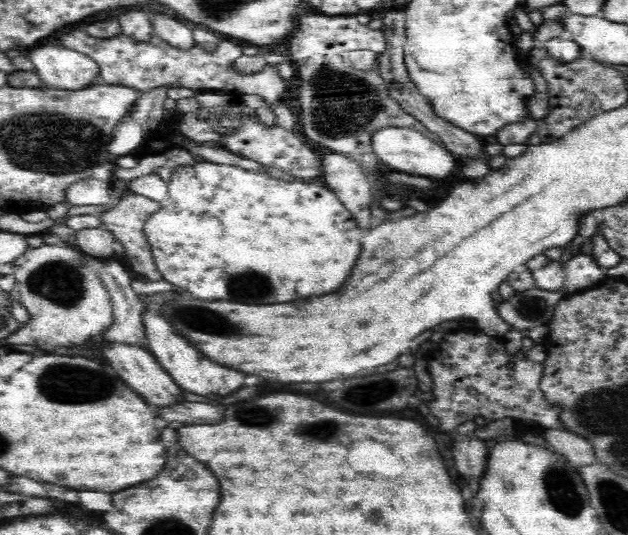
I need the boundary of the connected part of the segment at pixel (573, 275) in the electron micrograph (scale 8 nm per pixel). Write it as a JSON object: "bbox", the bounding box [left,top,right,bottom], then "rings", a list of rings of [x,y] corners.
{"bbox":[563,253,606,294],"rings":[[[579,253],[573,256],[563,265],[565,273],[564,291],[568,294],[576,294],[596,287],[606,276],[605,269],[591,256]]]}

